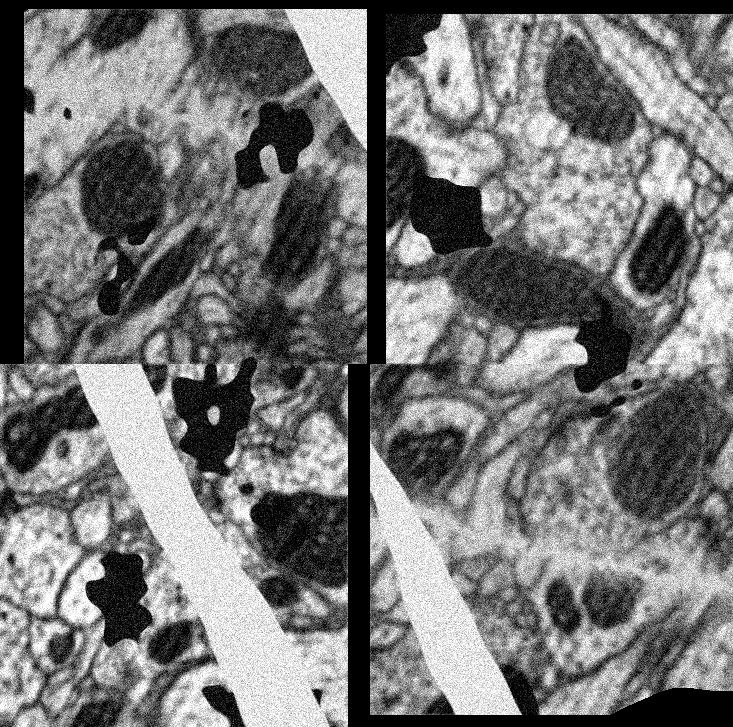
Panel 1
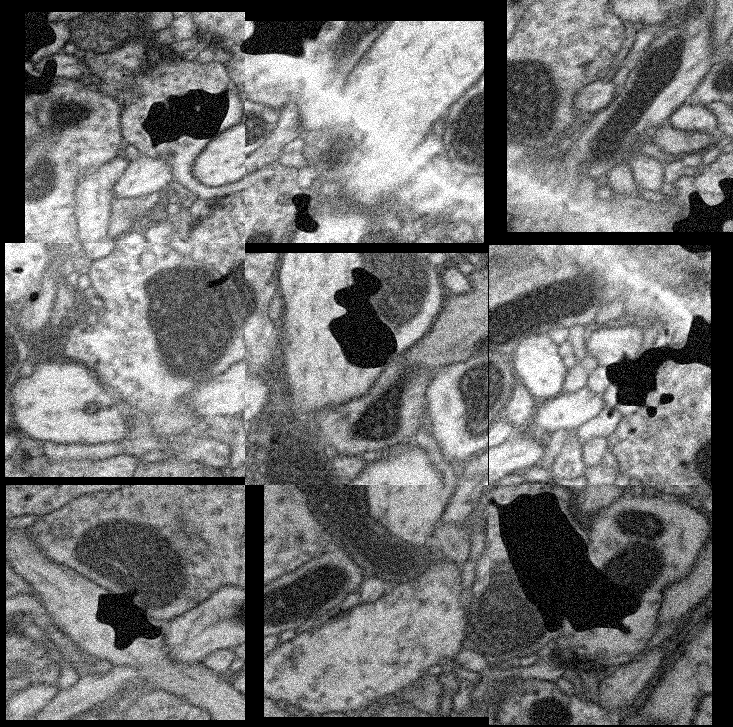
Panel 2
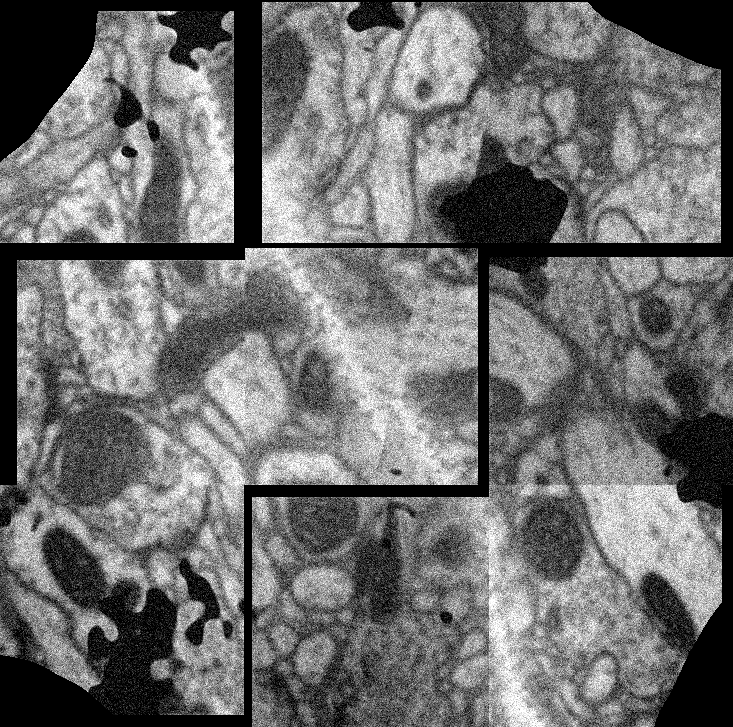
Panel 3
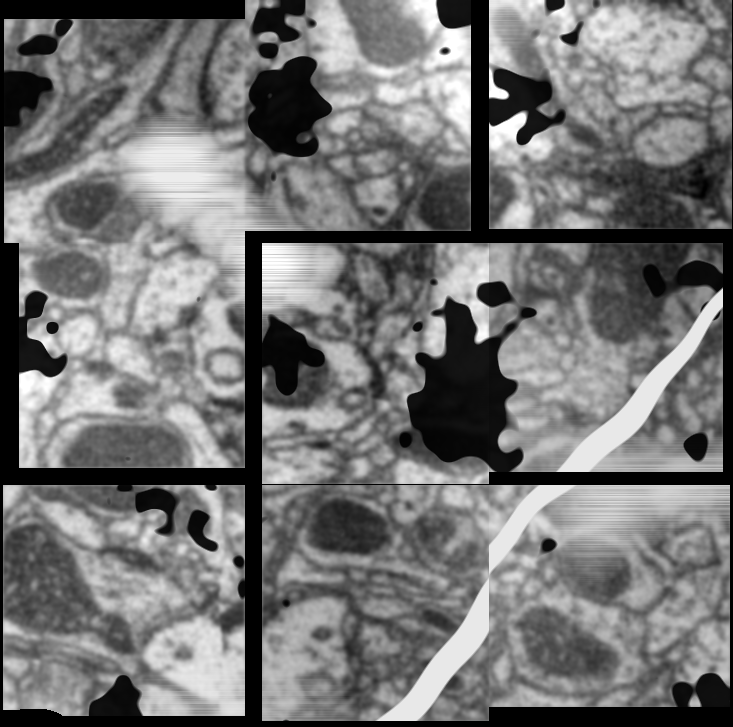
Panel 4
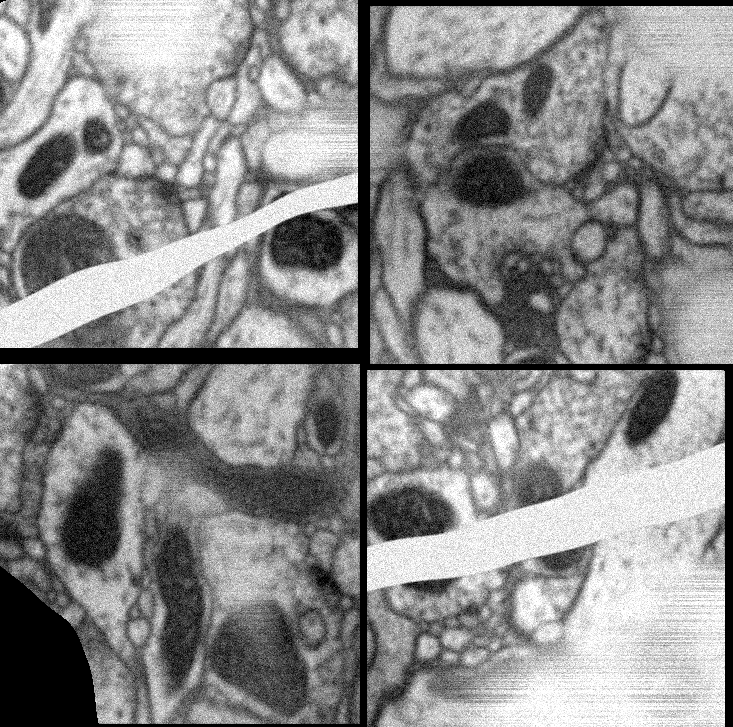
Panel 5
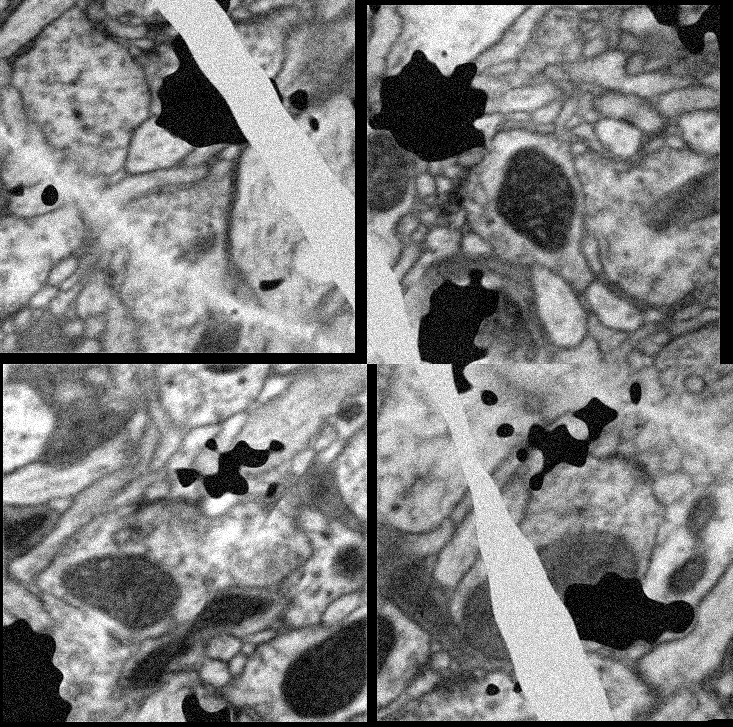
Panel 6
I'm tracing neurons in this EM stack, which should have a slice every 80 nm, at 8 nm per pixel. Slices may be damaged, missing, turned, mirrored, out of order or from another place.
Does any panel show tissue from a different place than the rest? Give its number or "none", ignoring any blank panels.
4

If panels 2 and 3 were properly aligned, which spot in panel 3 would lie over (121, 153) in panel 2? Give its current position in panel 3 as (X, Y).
(658, 142)

